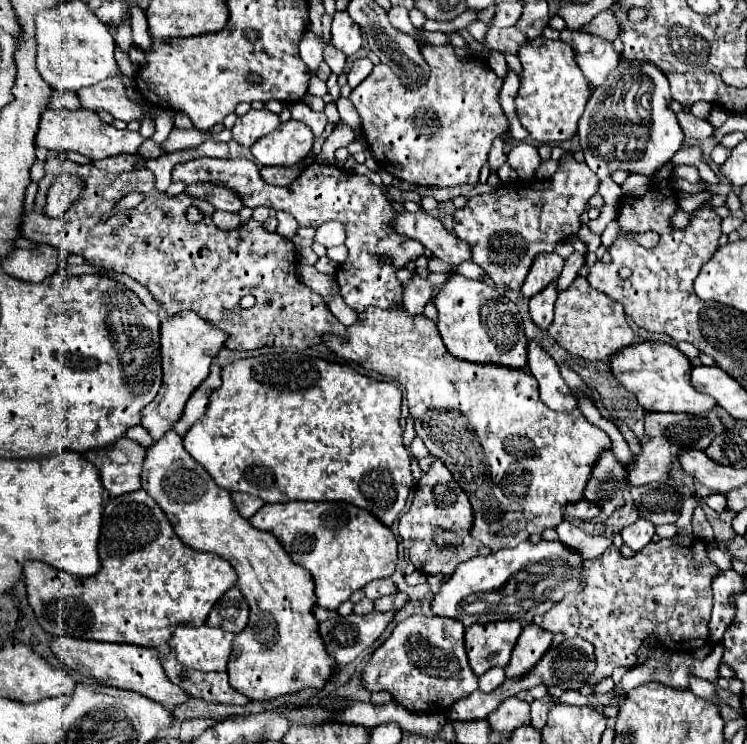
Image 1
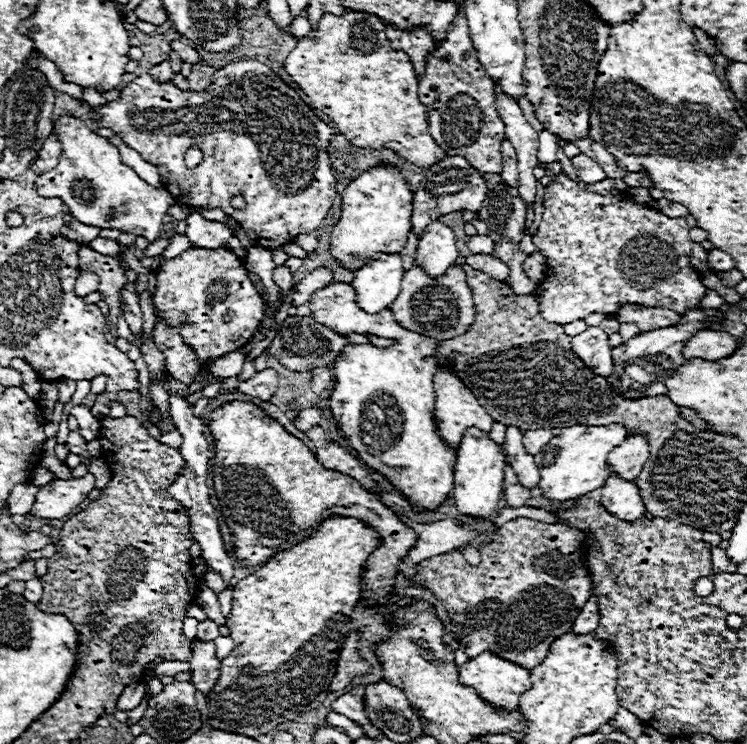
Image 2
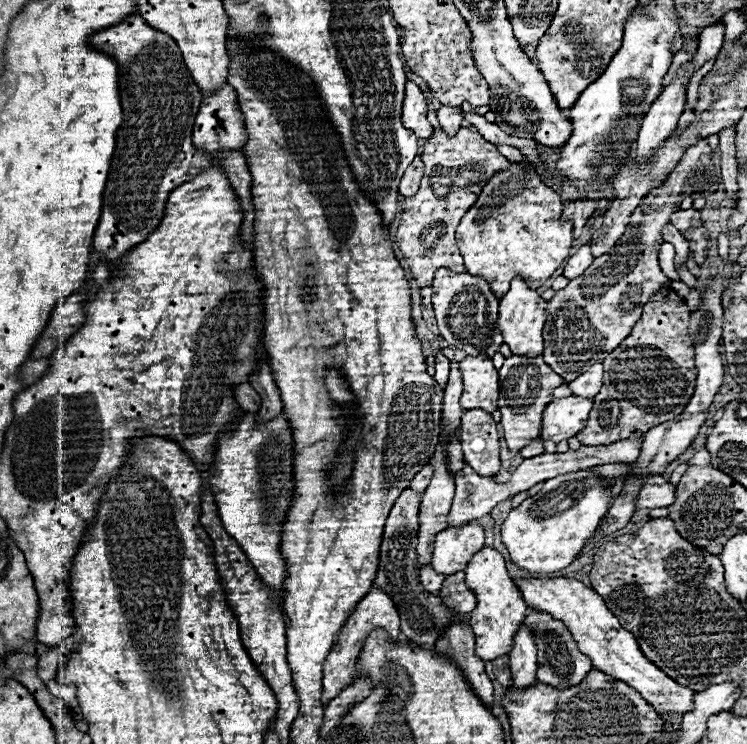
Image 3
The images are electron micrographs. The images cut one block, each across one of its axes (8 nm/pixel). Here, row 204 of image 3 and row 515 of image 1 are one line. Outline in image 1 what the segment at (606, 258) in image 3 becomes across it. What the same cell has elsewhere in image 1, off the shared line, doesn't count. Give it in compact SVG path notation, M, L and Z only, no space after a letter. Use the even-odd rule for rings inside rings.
M670 484L632 486L630 490L640 518L652 524L674 524L682 510L682 496Z

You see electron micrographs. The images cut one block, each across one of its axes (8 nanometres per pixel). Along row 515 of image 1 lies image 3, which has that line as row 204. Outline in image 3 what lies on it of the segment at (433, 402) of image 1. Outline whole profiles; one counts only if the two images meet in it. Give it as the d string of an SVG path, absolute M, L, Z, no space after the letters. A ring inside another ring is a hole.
M510 164L506 170L496 172L484 184L476 204L466 212L456 230L456 246L464 258L466 270L474 276L486 278L492 284L492 290L494 294L498 294L498 298L506 294L508 284L514 276L522 276L530 284L530 288L540 288L554 274L554 270L568 258L574 240L572 222L560 220L562 210L562 198L542 182L532 164Z

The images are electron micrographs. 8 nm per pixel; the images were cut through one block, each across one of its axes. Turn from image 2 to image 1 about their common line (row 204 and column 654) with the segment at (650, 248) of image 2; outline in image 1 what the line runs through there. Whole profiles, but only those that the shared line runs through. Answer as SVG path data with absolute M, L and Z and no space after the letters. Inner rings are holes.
M694 534L680 536L680 544L672 538L650 542L642 552L624 558L616 546L594 560L582 564L584 590L566 596L546 614L534 616L534 624L566 638L584 638L594 644L596 670L586 680L596 686L612 676L616 666L630 668L638 662L638 650L644 642L656 640L674 652L694 652L708 642L708 622L712 608L712 580L718 566L708 558L706 542Z

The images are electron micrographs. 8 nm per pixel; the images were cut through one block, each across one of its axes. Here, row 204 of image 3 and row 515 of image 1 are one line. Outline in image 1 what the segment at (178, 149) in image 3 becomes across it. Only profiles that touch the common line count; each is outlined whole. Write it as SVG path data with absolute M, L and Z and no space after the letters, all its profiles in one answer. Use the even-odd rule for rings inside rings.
M136 490L136 492L130 492L130 494L122 494L114 500L110 500L104 508L104 516L102 516L102 532L100 532L100 542L98 542L98 552L100 552L100 562L102 562L102 568L98 574L90 576L90 578L80 578L80 576L72 576L60 568L54 568L46 562L34 562L34 560L28 560L26 566L24 566L24 582L26 582L26 588L28 588L28 602L36 614L36 620L40 622L40 626L54 634L54 636L74 636L74 638L84 638L84 640L100 640L100 642L126 642L126 644L136 644L136 646L146 646L146 648L156 648L156 650L166 650L168 648L168 642L170 642L170 636L172 636L172 630L174 626L180 626L180 624L190 624L190 626L202 626L206 622L206 616L210 614L212 606L216 604L216 600L226 592L230 590L234 584L236 584L236 572L234 568L224 560L220 558L218 554L208 554L208 552L200 552L200 550L194 550L186 544L182 544L182 540L174 534L174 528L172 524L168 522L166 514L162 512L162 508L156 504L154 498L148 496L146 490Z

